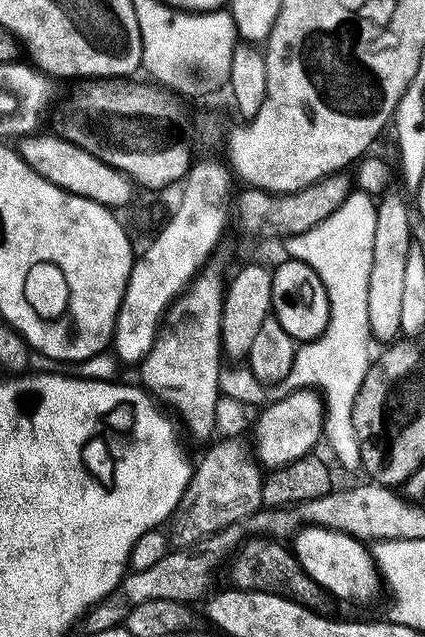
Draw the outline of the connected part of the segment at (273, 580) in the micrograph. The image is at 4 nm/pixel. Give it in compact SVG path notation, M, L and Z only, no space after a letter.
M254 536L243 542L229 563L229 570L229 585L236 590L279 594L281 598L290 598L311 608L317 607L317 602L324 598L324 591L306 575L293 549L281 541L265 536Z

